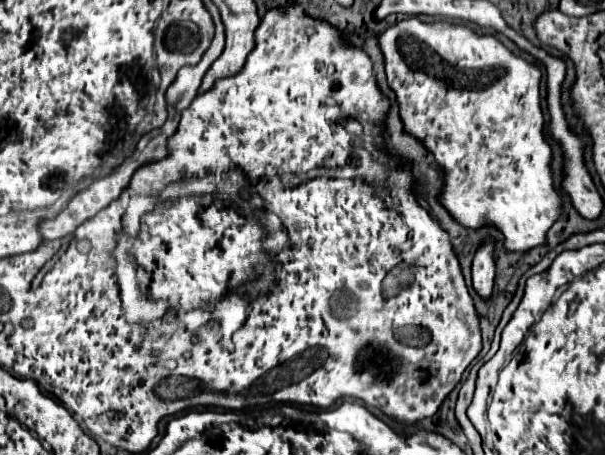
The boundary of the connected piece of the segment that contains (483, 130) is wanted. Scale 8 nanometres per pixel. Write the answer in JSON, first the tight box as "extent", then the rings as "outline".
{"extent":[379,17,563,253],"outline":[[[417,17],[399,21],[395,25],[391,25],[389,29],[385,29],[381,33],[379,39],[379,47],[385,59],[385,73],[387,73],[387,83],[389,87],[395,91],[397,95],[397,103],[399,103],[399,117],[405,125],[405,133],[413,135],[415,139],[419,139],[425,149],[429,153],[435,155],[435,161],[439,167],[443,167],[445,171],[445,187],[441,191],[441,195],[437,197],[437,201],[447,209],[447,213],[465,229],[481,229],[481,227],[495,227],[505,235],[505,251],[507,253],[527,253],[535,247],[541,247],[547,239],[547,231],[553,227],[555,221],[561,219],[563,215],[563,201],[559,195],[559,189],[555,185],[553,179],[553,171],[551,171],[551,161],[553,161],[553,149],[549,145],[549,141],[543,135],[543,109],[541,109],[541,69],[533,63],[527,63],[525,59],[513,55],[497,37],[493,35],[479,35],[475,33],[471,27],[467,25],[459,25],[459,23],[447,23],[447,21],[439,21],[439,23],[423,23]]]}

